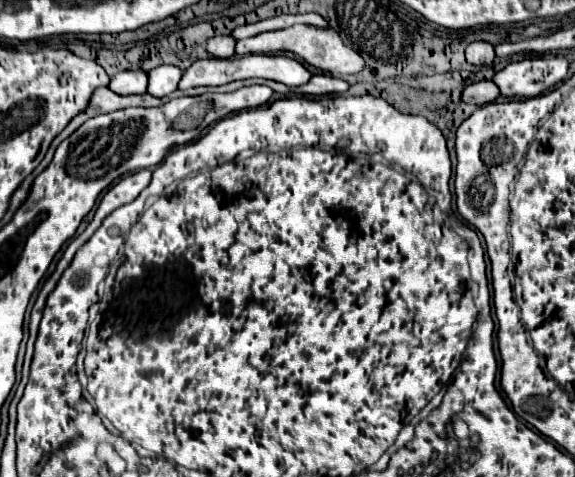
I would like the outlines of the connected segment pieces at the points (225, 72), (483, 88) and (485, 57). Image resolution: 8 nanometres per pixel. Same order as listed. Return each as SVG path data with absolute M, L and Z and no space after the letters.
M246 55L246 57L232 57L232 59L204 59L204 61L196 61L192 63L180 83L178 89L190 89L190 87L218 87L218 85L226 85L238 79L250 79L250 77L258 77L258 79L272 79L278 83L284 83L288 87L296 87L296 85L304 85L308 83L308 79L312 77L308 73L308 69L304 65L300 65L296 59L290 57L282 57L282 55Z
M480 81L480 83L472 83L462 91L462 103L474 103L474 105L486 105L492 103L500 97L500 91L496 89L494 83L490 81Z
M476 41L466 47L466 61L470 65L490 65L494 61L494 57L496 57L494 47L490 43Z

